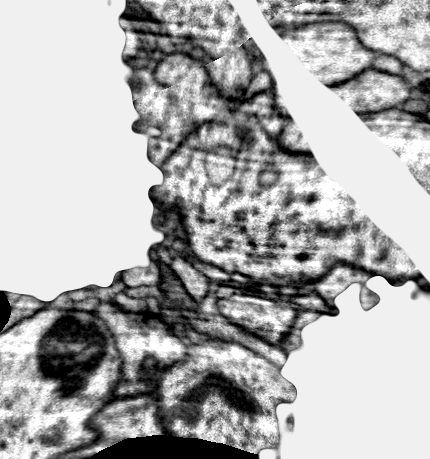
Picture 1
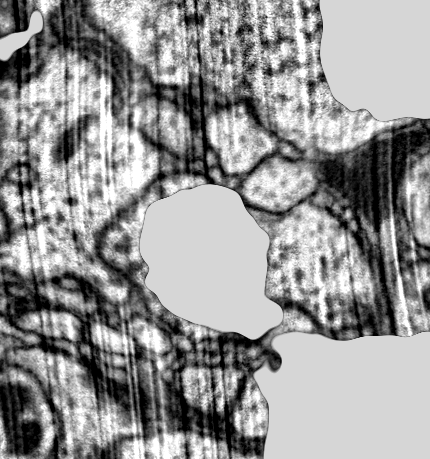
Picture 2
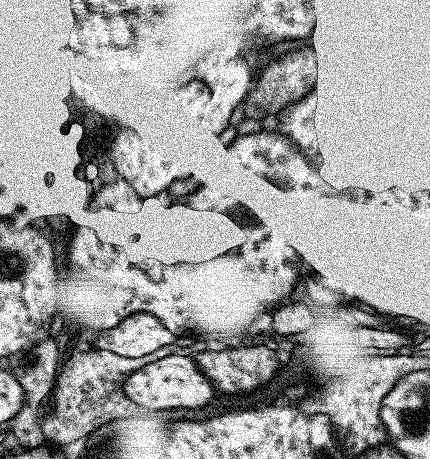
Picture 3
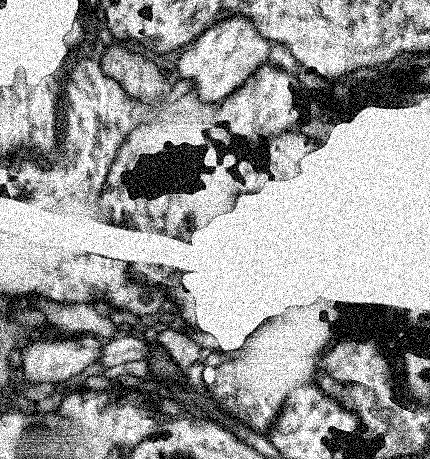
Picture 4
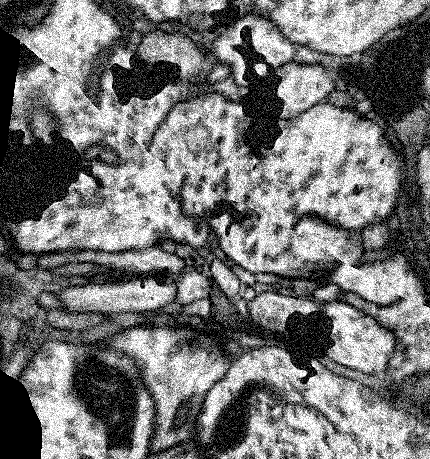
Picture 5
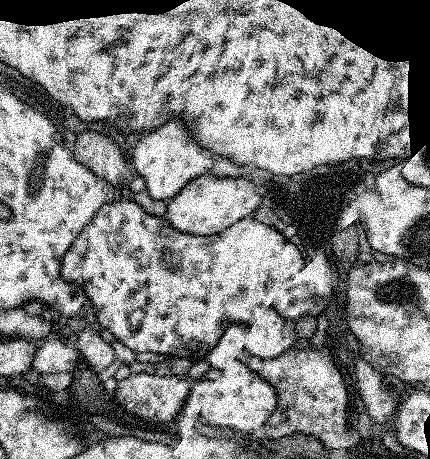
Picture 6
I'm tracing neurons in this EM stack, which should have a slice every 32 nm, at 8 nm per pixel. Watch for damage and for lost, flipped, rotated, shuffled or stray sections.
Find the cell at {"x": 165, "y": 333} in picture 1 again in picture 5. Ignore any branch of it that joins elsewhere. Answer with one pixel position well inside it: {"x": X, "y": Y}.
{"x": 190, "y": 368}

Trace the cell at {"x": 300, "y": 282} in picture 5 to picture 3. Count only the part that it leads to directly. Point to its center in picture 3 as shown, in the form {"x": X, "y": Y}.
{"x": 87, "y": 392}

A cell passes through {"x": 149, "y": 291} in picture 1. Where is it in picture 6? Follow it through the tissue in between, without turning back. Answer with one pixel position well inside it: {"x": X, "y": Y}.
{"x": 58, "y": 382}

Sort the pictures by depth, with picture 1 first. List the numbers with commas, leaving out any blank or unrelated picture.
1, 4, 5, 6, 2, 3

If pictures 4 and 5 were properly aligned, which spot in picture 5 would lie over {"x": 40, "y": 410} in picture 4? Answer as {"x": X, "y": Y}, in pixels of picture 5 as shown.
{"x": 92, "y": 340}

